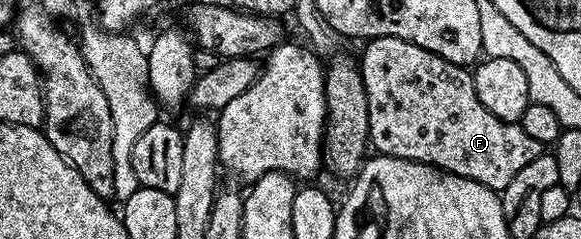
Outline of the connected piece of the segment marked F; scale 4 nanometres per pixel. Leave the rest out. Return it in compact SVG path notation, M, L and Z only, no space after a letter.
M372 37L364 45L367 46L363 49L361 72L369 103L369 141L376 154L434 165L436 169L461 175L464 181L476 181L486 189L502 191L509 187L517 171L545 152L544 145L525 135L519 124L497 119L493 111L485 108L485 103L477 99L470 68L441 59L439 53L425 51L417 43L396 37Z

